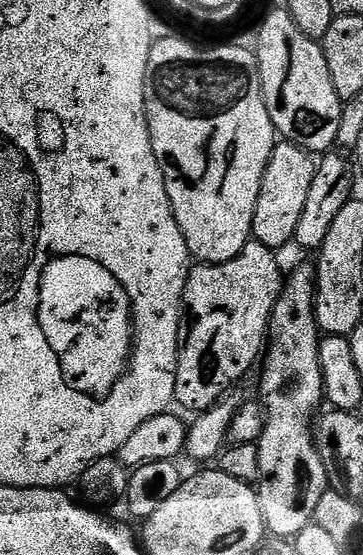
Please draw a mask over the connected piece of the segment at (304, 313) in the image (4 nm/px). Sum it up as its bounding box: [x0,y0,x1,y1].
[256,268,328,539]

